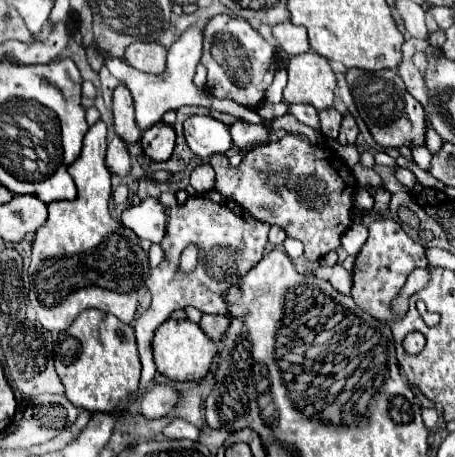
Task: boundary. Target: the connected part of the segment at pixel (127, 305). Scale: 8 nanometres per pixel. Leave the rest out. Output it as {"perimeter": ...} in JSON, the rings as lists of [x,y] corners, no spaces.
{"perimeter":[[[97,120],[85,140],[83,152],[71,164],[71,174],[75,174],[77,184],[77,198],[75,200],[59,200],[47,206],[49,216],[47,222],[35,232],[33,240],[33,260],[29,266],[29,276],[33,288],[29,292],[29,300],[37,312],[37,320],[47,330],[67,330],[75,318],[89,308],[97,308],[101,312],[117,316],[121,322],[131,322],[135,318],[137,308],[137,290],[149,276],[149,262],[147,252],[141,250],[135,232],[123,228],[121,222],[109,216],[109,196],[111,196],[111,174],[105,166],[105,148],[107,148],[107,126],[103,120]]]}

